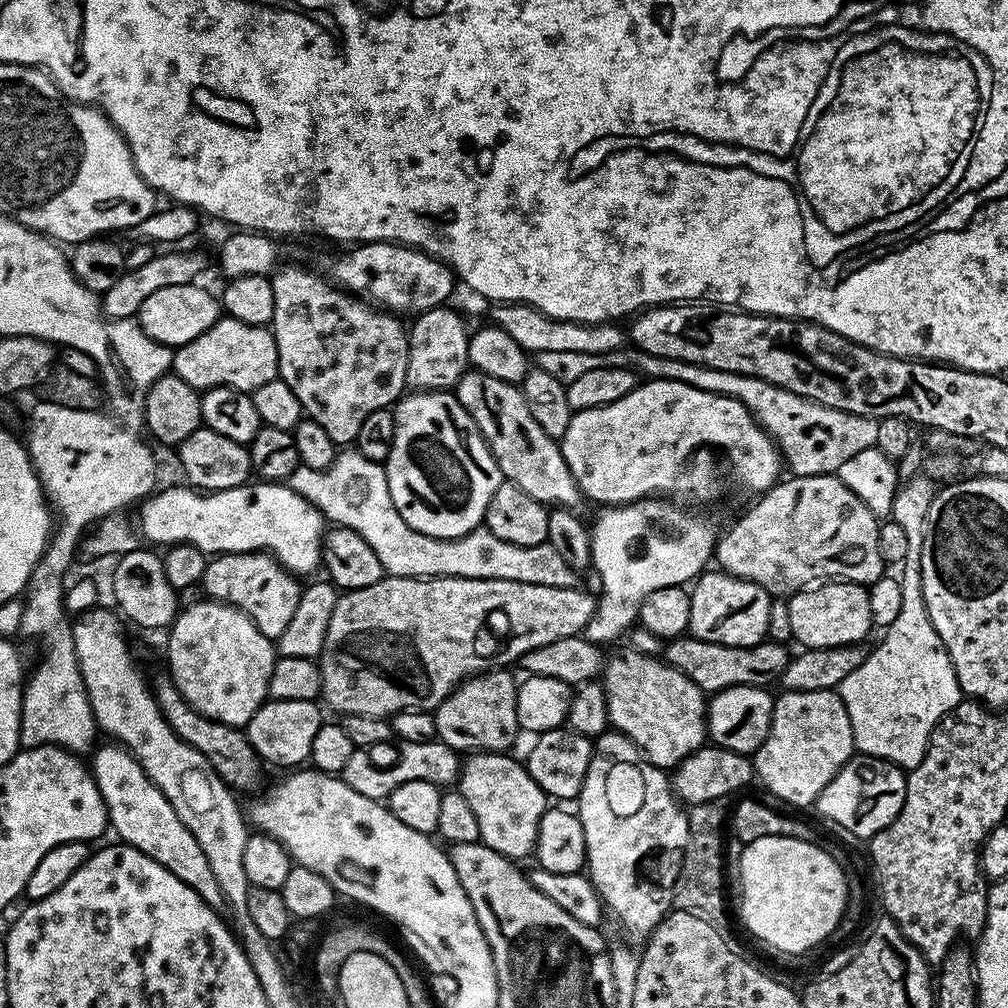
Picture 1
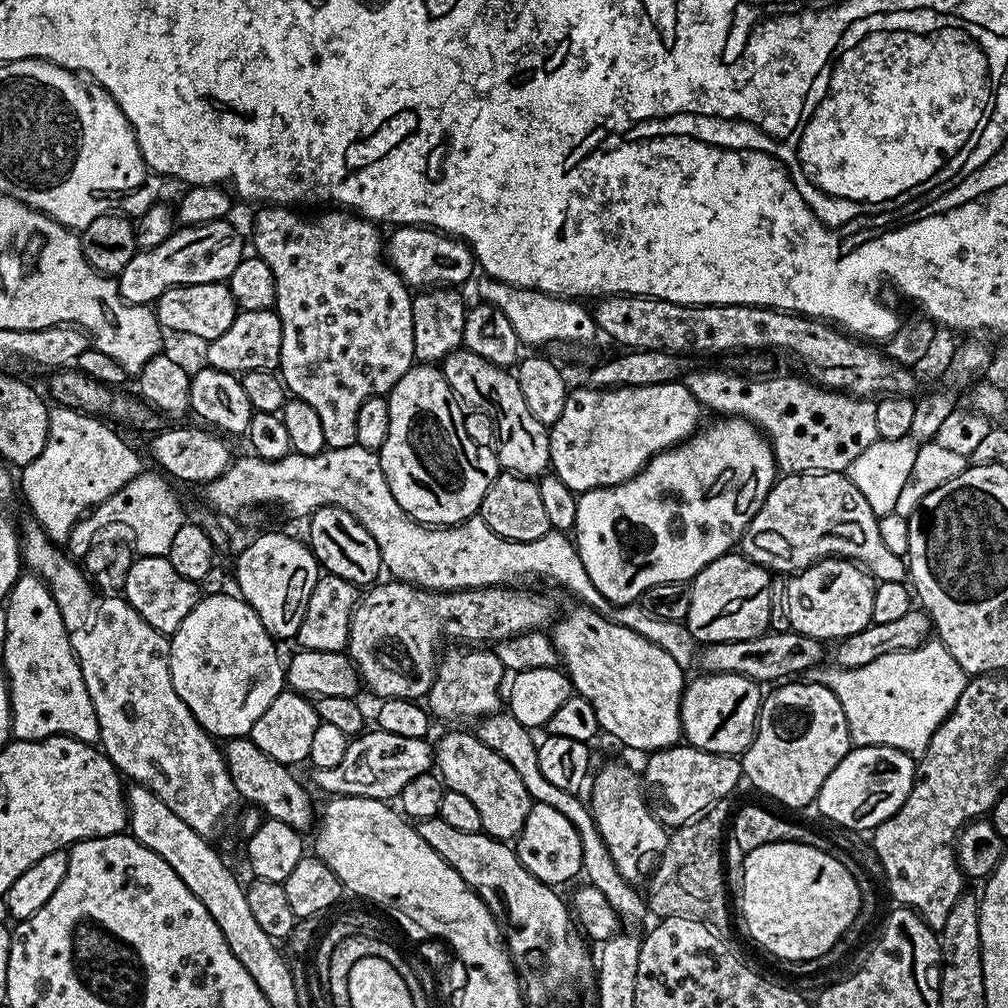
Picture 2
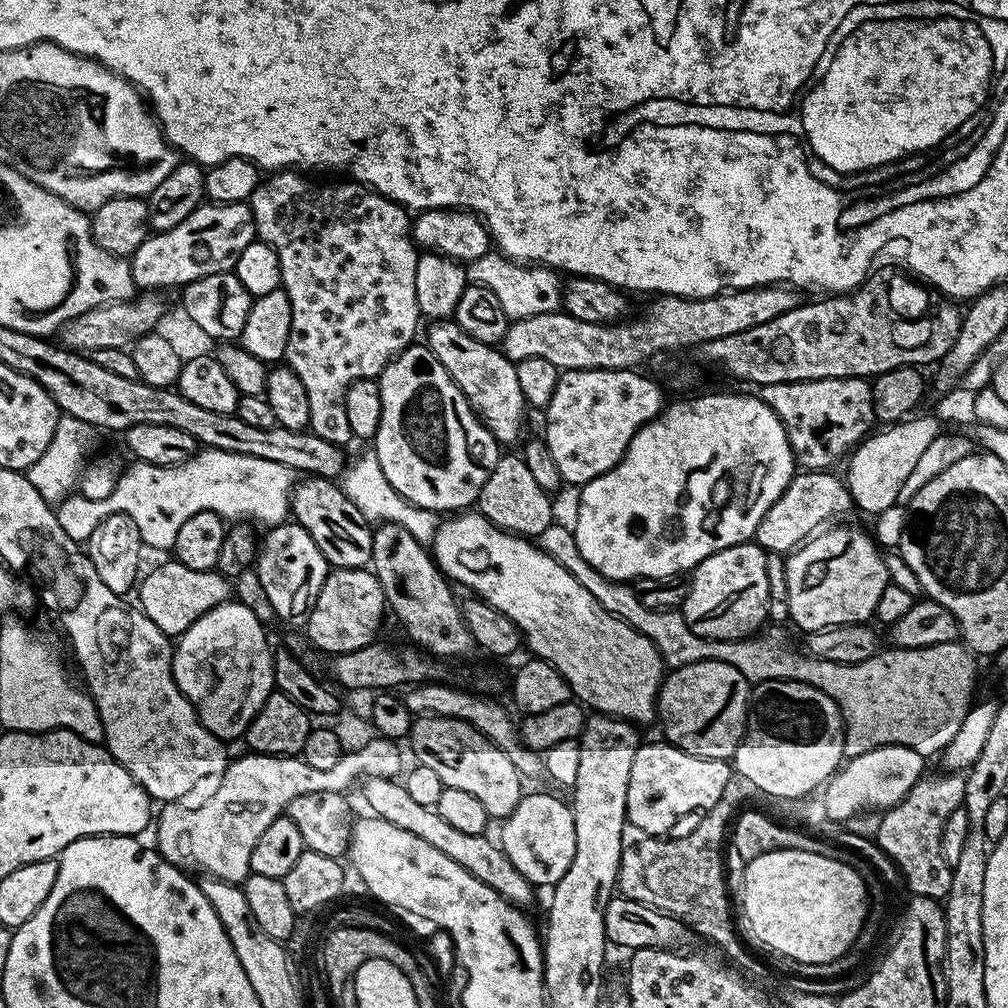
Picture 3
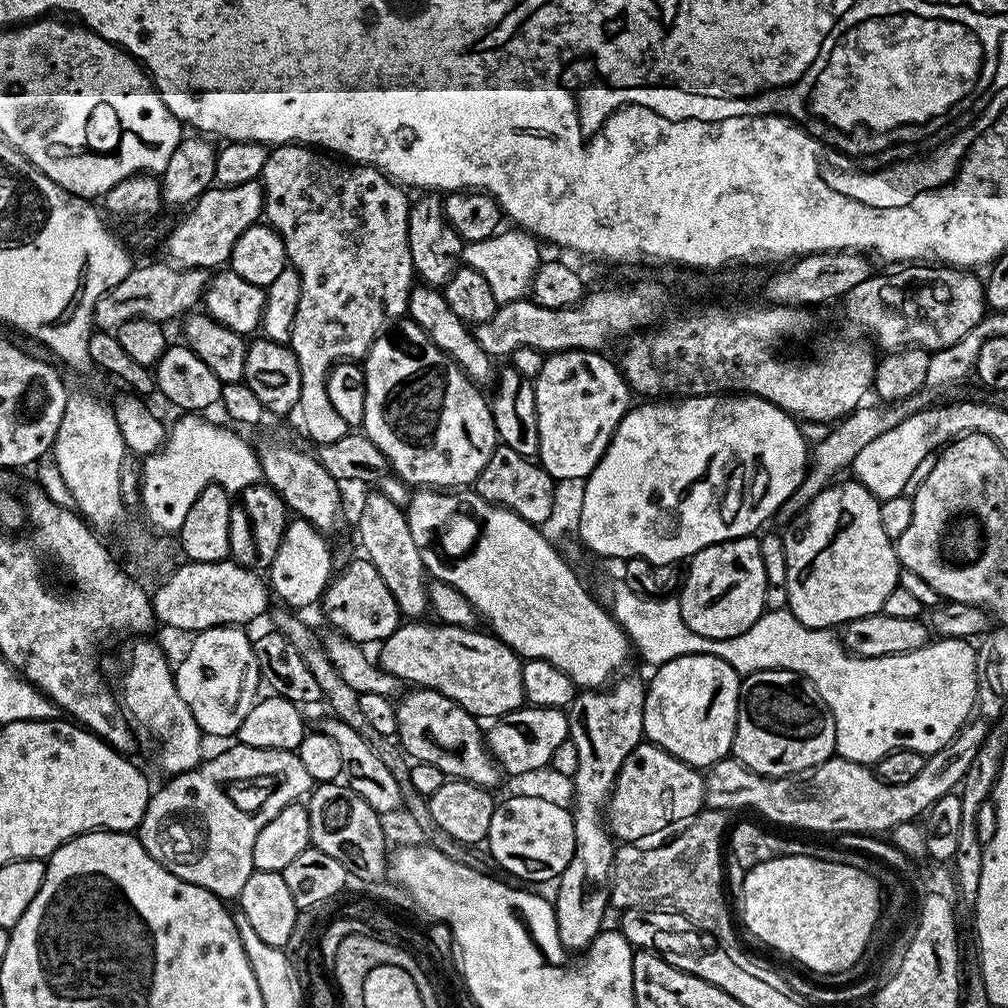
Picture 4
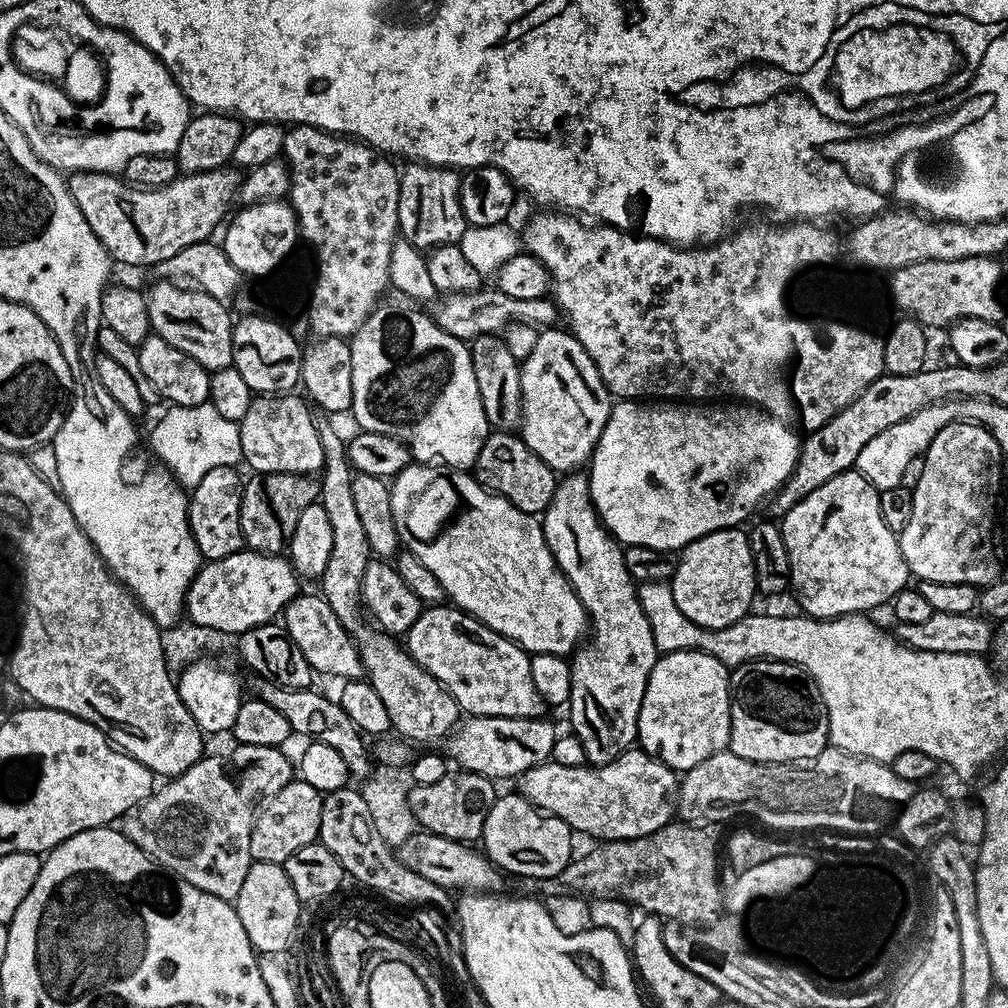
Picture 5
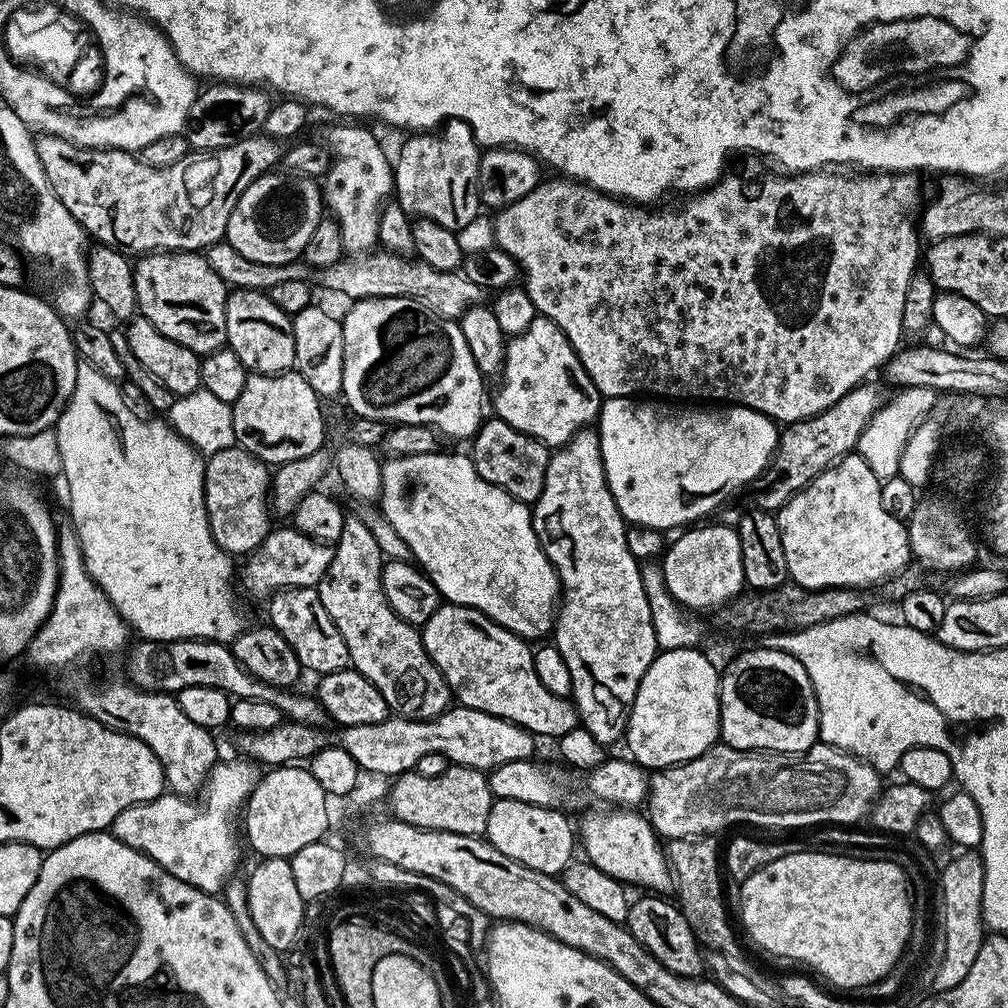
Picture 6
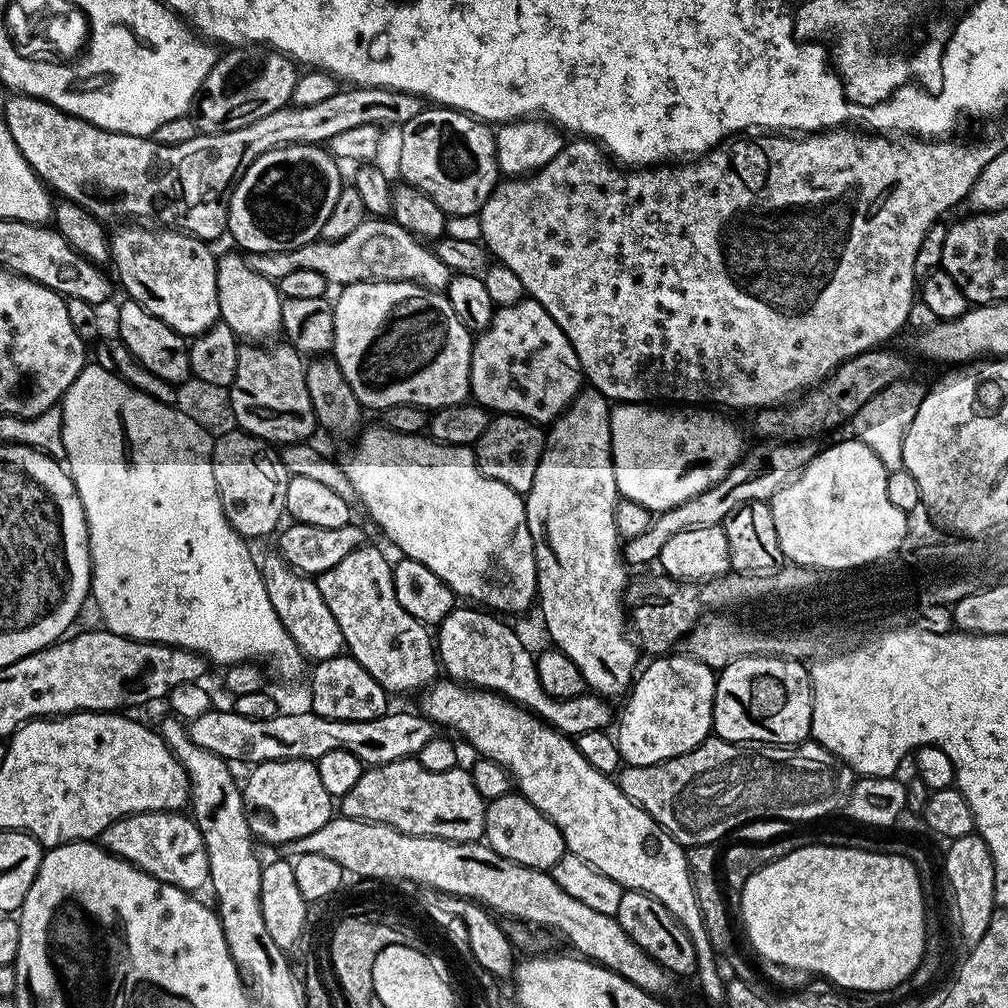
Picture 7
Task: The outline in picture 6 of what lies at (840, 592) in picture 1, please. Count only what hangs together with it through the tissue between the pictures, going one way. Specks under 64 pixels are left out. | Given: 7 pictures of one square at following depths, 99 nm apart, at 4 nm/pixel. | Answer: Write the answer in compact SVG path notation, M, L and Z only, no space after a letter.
M849 454L818 474L818 478L811 480L801 492L784 503L775 517L782 534L782 550L786 554L791 583L811 590L867 589L909 567L913 555L912 547L908 545L908 530L905 521L886 514L882 507L881 483L859 454Z

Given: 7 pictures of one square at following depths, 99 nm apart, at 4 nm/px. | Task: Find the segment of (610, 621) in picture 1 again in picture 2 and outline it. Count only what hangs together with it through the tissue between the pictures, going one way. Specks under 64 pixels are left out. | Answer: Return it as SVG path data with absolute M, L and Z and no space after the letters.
M725 415L714 420L682 443L652 457L634 478L577 495L574 543L590 582L613 606L635 604L650 586L662 586L662 582L691 582L710 562L729 555L741 543L748 523L770 494L778 469L764 432L739 416Z

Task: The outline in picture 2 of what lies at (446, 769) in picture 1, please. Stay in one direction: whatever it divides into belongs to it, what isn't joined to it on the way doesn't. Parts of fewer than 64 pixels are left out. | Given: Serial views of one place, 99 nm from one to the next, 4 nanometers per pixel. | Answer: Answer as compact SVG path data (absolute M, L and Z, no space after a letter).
M372 728L349 741L339 764L317 768L311 774L313 782L328 792L327 795L368 797L386 802L399 797L410 779L431 771L433 766L434 750L427 739L403 738Z

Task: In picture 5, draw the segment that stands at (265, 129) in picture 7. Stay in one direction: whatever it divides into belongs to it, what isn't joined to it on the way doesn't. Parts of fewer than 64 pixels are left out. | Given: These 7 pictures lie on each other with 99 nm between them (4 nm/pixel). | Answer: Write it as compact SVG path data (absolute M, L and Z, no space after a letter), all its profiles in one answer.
M225 166L211 168L209 172L181 174L164 188L137 188L110 172L74 172L67 177L66 183L78 210L82 210L82 218L90 222L90 230L94 230L98 242L102 242L113 261L117 265L129 264L132 268L151 269L174 258L174 254L178 254L178 250L186 250L186 246L205 243L211 237L208 235L216 227L220 228L229 215L228 207L232 200L234 204L237 199L241 179L239 171Z

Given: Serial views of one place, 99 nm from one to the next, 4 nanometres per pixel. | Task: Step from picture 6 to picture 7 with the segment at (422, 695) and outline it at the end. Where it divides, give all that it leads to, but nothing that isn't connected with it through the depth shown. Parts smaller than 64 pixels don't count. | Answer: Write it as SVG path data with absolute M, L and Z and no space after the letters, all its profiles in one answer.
M365 546L346 554L338 566L315 577L334 622L344 635L347 651L377 680L384 691L419 693L438 676L438 657L429 625L402 610L392 581L393 565L376 548Z

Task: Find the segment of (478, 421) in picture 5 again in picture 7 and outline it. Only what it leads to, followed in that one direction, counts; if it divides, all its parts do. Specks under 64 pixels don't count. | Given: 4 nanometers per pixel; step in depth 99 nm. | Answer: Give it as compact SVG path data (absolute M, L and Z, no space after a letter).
M367 280L357 284L346 284L339 289L339 292L340 297L334 300L332 310L334 314L334 338L332 339L330 352L338 362L342 374L346 374L346 382L350 382L350 390L354 390L358 402L365 409L380 408L379 410L387 410L411 406L425 410L435 410L455 404L463 404L469 399L472 391L470 386L470 358L472 357L474 336L466 326L462 326L462 322L458 322L458 314L454 314L454 306L450 306L444 292L435 292L414 282L386 282L385 280Z

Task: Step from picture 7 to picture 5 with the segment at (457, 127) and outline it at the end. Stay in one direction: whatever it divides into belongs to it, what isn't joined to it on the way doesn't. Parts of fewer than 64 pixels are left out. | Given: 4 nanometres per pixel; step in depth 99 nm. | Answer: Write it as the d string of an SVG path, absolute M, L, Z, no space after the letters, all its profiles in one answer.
M419 162L407 163L404 167L398 198L399 235L421 250L431 250L443 244L459 244L463 232L469 227L462 214L459 173L455 169Z

